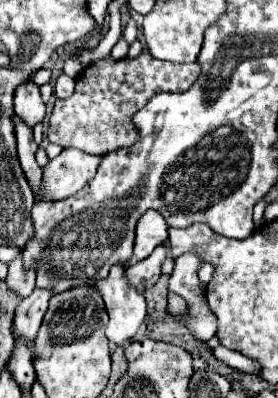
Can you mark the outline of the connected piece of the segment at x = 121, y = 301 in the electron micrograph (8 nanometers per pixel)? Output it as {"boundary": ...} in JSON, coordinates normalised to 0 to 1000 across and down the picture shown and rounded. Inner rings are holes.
{"boundary":[[[414,663],[392,678],[392,693],[356,704],[342,719],[378,754],[378,774],[392,789],[385,849],[421,869],[442,869],[522,804],[522,744],[478,714],[464,714],[450,693],[457,663]]]}

